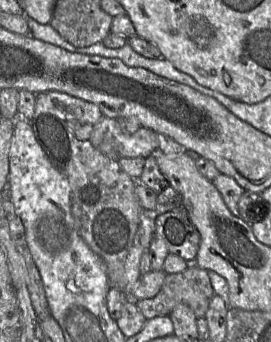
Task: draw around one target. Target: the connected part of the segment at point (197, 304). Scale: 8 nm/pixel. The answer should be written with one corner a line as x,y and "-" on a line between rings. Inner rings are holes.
194,266
176,274
167,274
161,290
155,297
136,300
135,305
147,320
169,316
178,304
188,305
197,318
204,318
214,295
208,271

